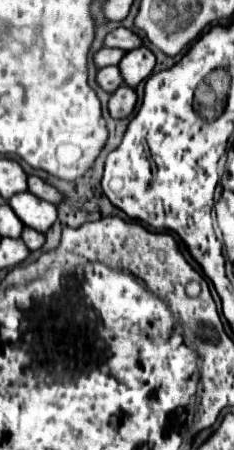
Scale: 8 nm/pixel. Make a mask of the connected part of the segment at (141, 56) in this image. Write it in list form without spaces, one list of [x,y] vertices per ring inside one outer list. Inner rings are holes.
[[[147,47],[131,49],[129,53],[125,53],[125,57],[119,61],[117,67],[123,75],[123,81],[129,87],[137,87],[145,77],[151,75],[155,67],[155,55]]]

